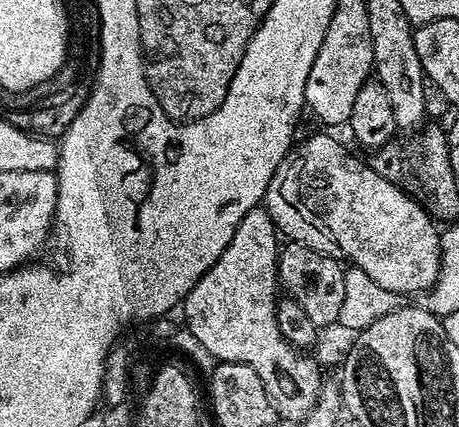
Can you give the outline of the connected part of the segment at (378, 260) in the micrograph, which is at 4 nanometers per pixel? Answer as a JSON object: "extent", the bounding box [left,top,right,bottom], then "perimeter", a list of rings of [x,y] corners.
{"extent":[264,136,442,294],"perimeter":[[[310,136],[300,144],[286,153],[264,197],[264,207],[274,220],[275,229],[283,237],[307,244],[317,252],[350,260],[346,262],[362,268],[376,286],[384,286],[389,292],[422,294],[433,288],[442,269],[442,237],[429,211],[408,193],[401,192],[395,181],[376,174],[365,159],[353,156],[336,137]]]}

